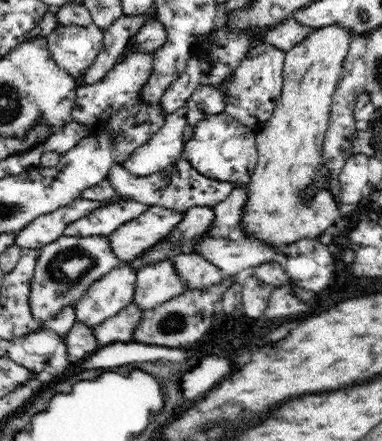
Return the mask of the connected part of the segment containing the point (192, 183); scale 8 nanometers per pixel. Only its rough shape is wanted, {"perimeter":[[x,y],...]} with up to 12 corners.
{"perimeter":[[184,157],[147,177],[121,164],[107,179],[124,199],[185,214],[213,208],[233,184]]}

